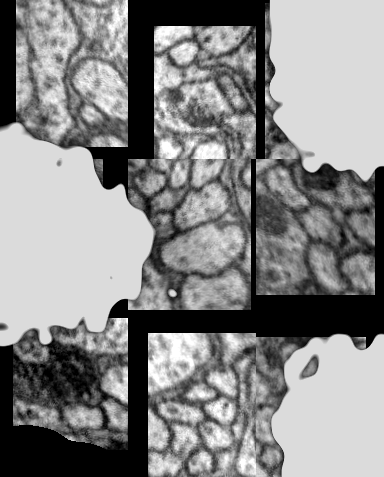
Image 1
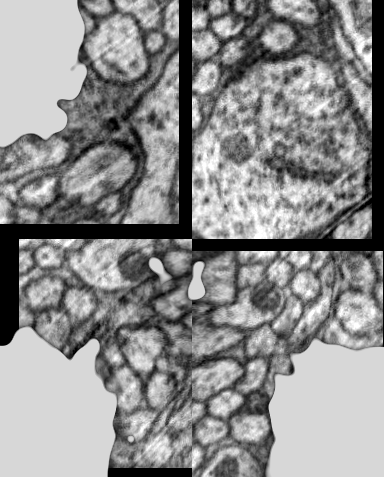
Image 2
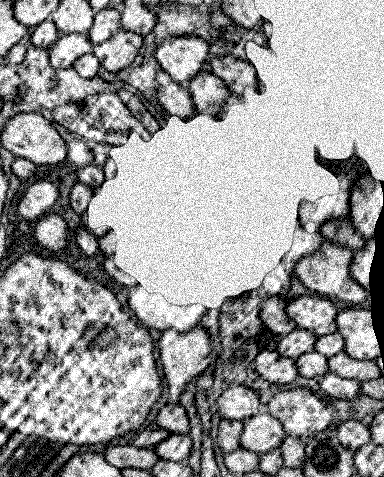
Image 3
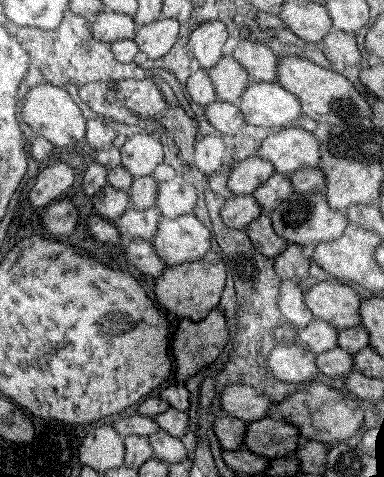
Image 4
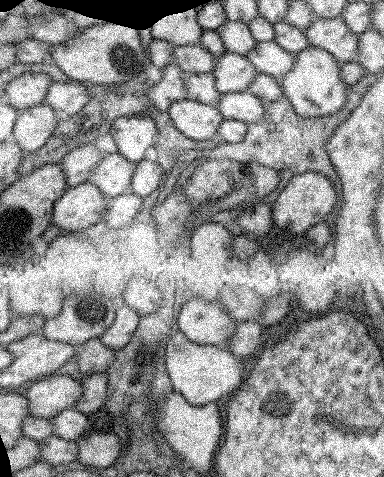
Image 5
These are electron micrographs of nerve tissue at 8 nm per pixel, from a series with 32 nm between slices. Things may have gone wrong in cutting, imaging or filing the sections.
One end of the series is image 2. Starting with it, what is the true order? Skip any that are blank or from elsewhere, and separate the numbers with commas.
2, 5, 4, 1, 3

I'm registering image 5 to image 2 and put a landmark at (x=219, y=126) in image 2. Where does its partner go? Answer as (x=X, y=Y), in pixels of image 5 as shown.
(x=258, y=384)

